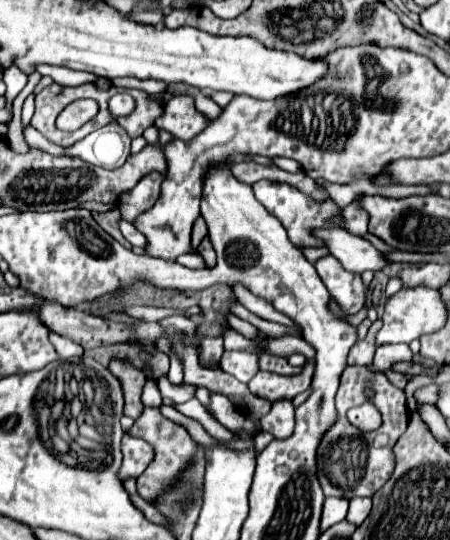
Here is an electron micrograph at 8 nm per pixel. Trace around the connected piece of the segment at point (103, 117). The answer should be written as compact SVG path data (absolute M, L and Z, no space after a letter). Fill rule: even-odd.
M53 83L51 87L47 87L47 89L43 89L41 93L37 93L35 95L35 115L33 115L33 119L31 119L31 125L39 131L39 133L43 133L51 143L55 143L55 145L59 145L59 147L69 147L69 145L73 145L73 143L77 143L77 141L81 141L85 135L89 135L91 131L95 131L95 129L99 129L99 127L105 127L107 123L109 123L109 109L107 109L107 101L115 95L115 93L121 93L123 89L117 89L117 87L111 87L109 91L99 91L95 85L91 85L91 83L87 83L87 85L79 85L79 87L63 87L63 85L57 85L57 83ZM83 97L91 97L91 99L95 99L97 103L99 103L99 113L97 113L97 117L95 119L91 119L81 127L81 129L77 129L77 131L73 131L73 133L65 133L65 131L59 131L57 127L55 127L55 119L57 119L57 115L69 105L69 103L73 103L75 99L83 99Z

